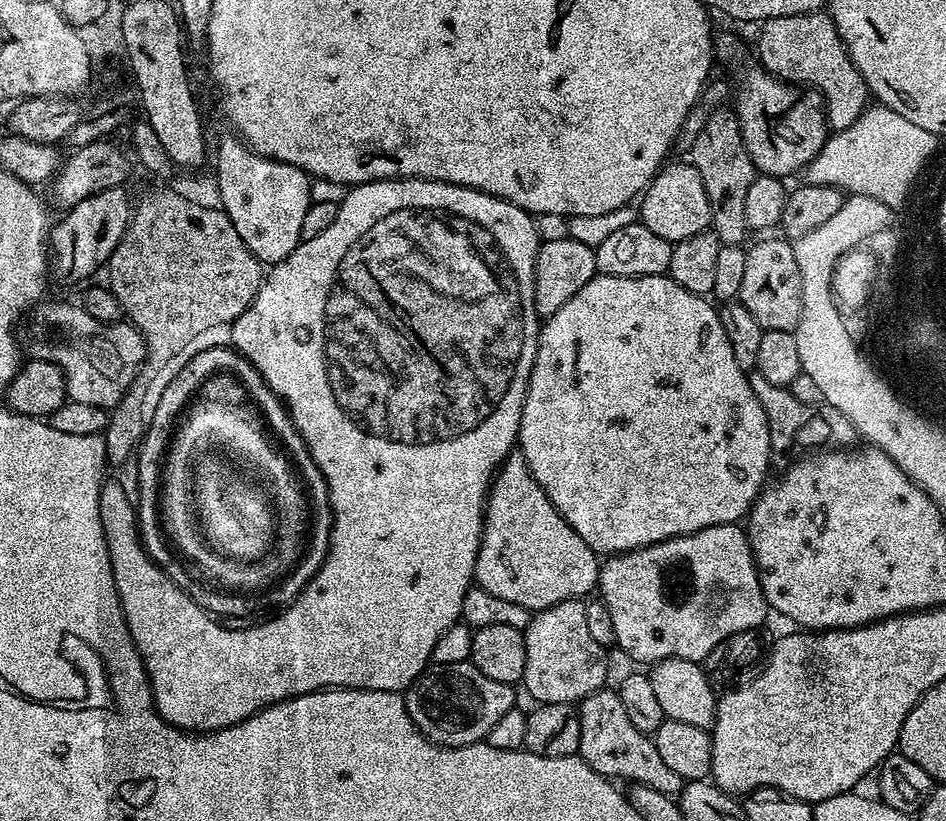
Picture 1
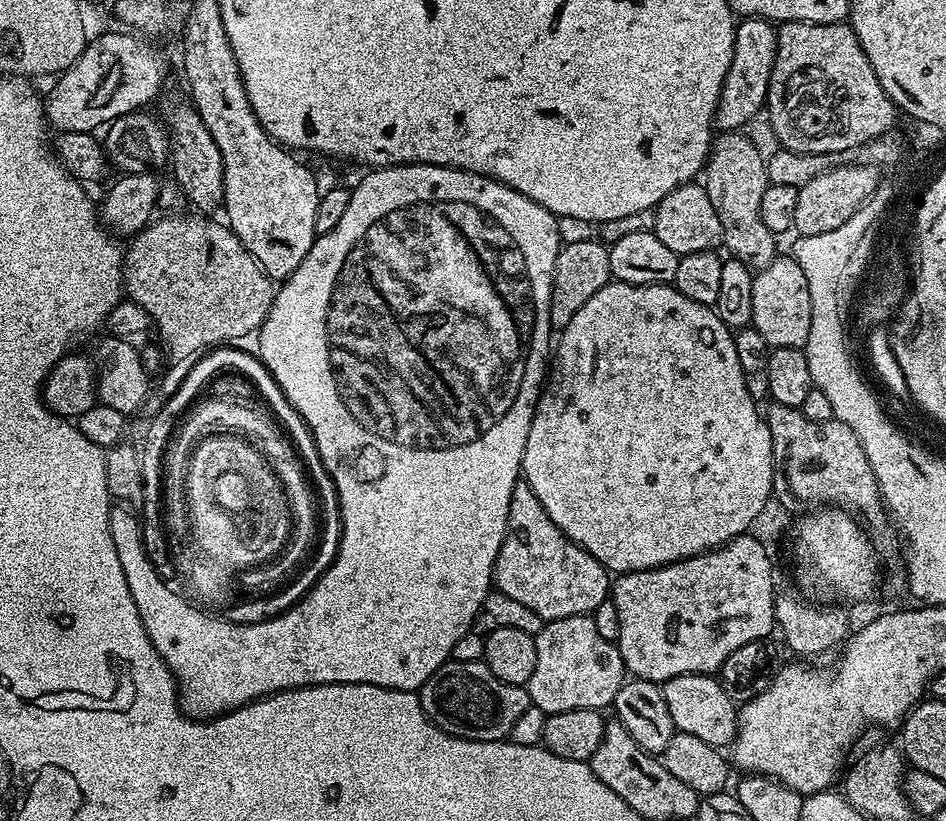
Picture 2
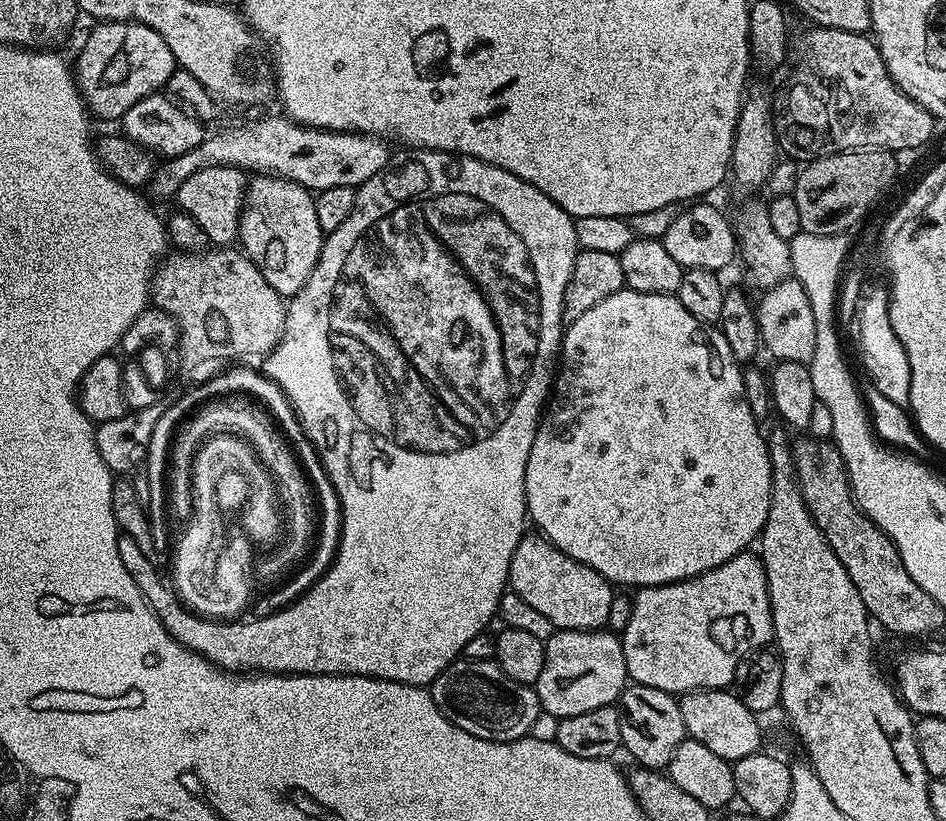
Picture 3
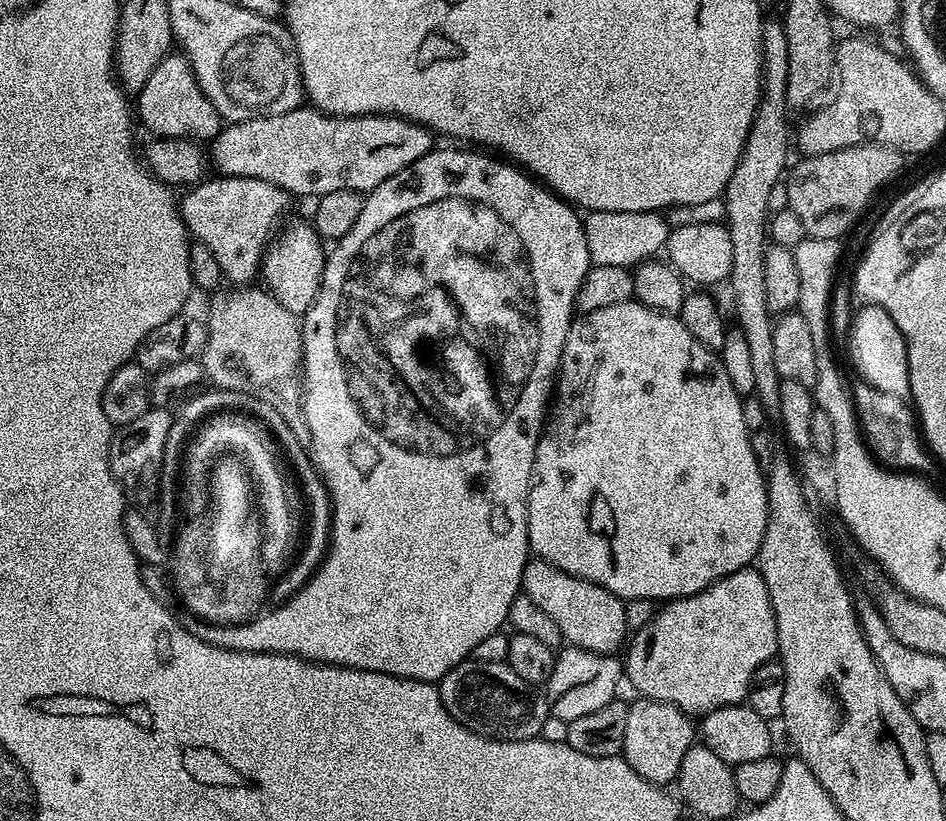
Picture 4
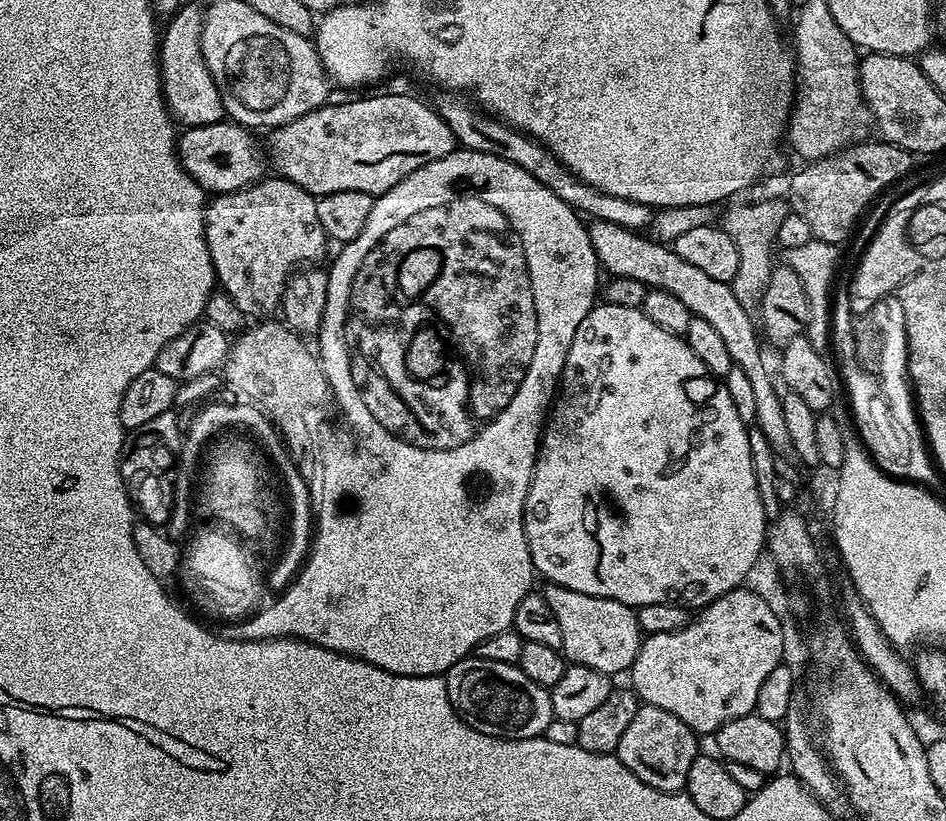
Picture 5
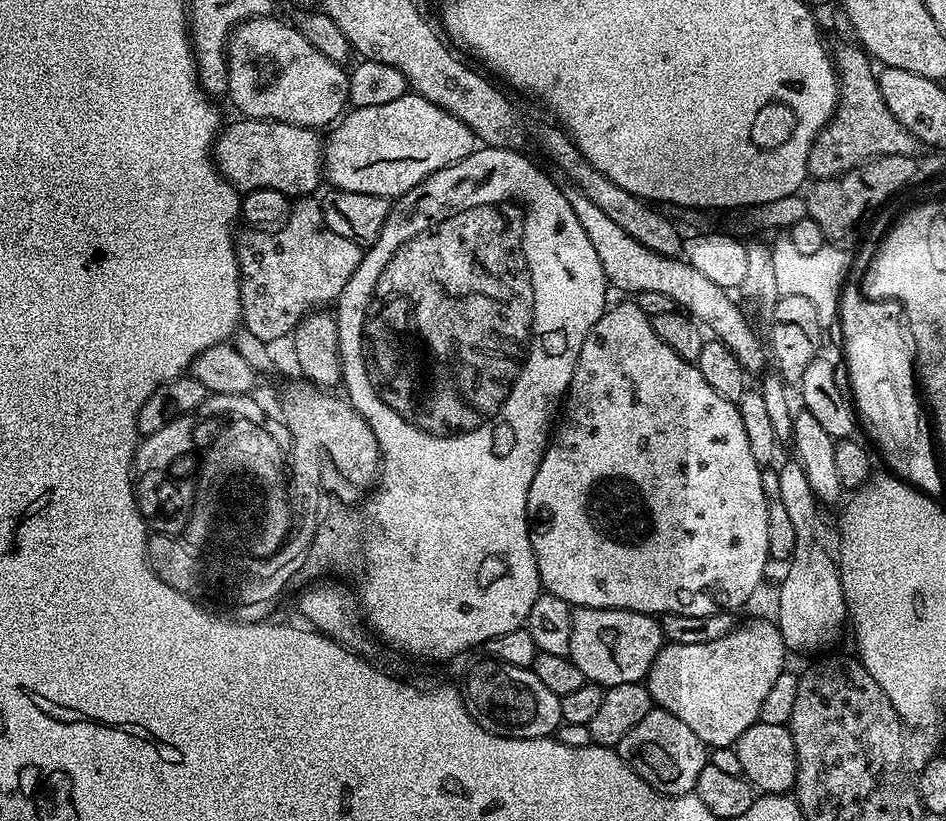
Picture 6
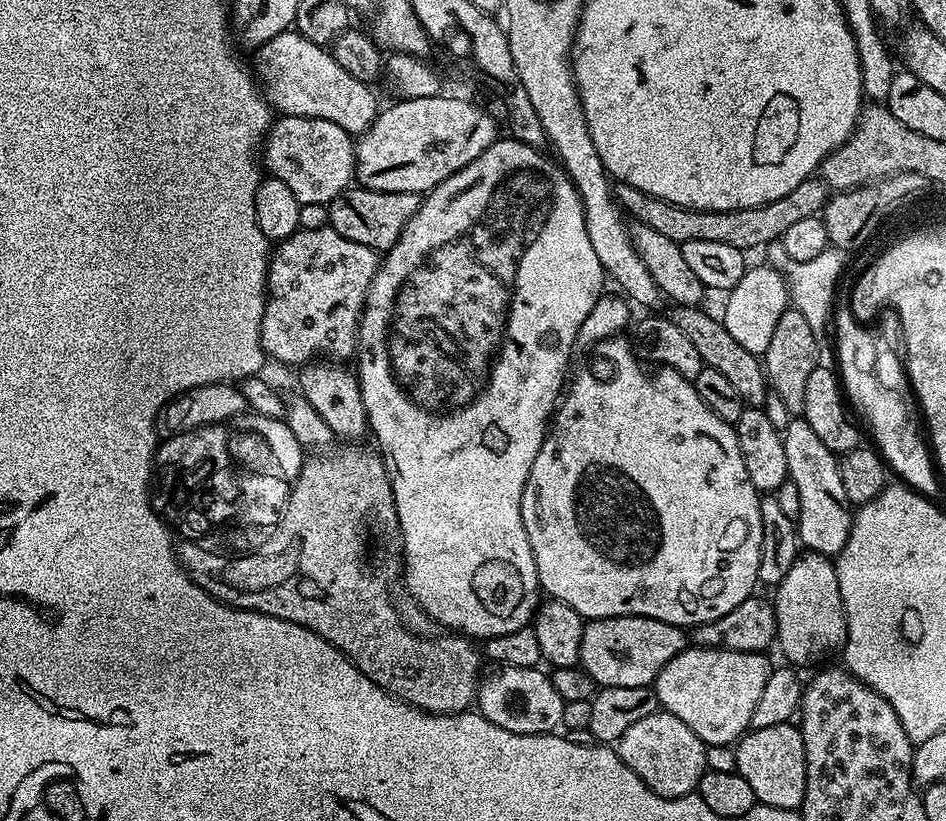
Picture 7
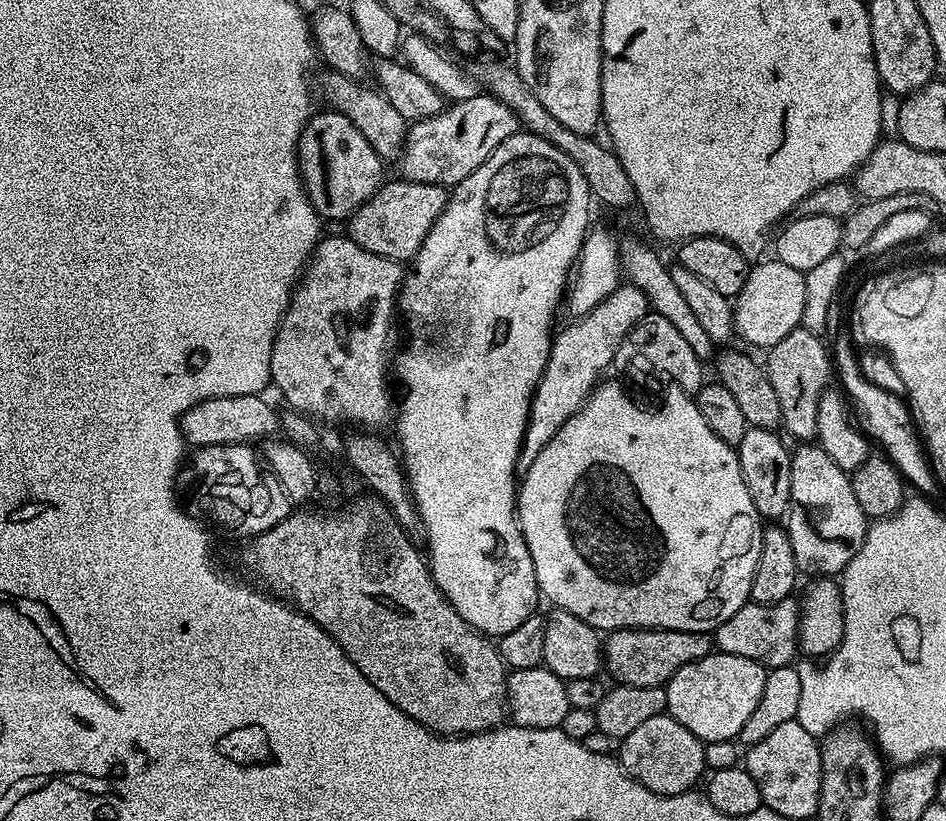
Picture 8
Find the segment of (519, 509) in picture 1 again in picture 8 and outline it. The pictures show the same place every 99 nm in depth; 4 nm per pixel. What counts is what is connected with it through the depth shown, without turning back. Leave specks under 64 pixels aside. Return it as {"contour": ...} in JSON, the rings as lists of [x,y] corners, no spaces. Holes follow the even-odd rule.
{"contour":[[[620,628],[603,641],[603,667],[606,672],[613,676],[613,681],[622,684],[664,686],[682,666],[708,655],[709,652],[713,651],[713,648],[713,637],[706,632],[679,632],[678,630],[666,630],[665,628]]]}

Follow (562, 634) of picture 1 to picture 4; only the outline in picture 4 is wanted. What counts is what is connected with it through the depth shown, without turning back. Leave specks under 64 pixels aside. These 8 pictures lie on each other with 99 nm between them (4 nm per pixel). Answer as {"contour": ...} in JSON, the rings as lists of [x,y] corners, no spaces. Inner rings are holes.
{"contour":[[[565,647],[556,656],[556,665],[552,667],[552,673],[546,681],[546,699],[551,715],[569,721],[582,718],[585,714],[594,714],[594,710],[602,710],[602,706],[617,699],[619,692],[616,691],[620,688],[620,680],[622,684],[625,672],[625,665],[619,655]]]}

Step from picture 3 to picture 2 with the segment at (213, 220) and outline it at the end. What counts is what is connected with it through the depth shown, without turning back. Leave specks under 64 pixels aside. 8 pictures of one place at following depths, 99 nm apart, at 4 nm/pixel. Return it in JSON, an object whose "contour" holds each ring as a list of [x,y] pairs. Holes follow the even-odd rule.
{"contour":[[[191,103],[176,104],[168,112],[168,120],[166,119],[166,129],[170,137],[170,169],[174,175],[175,183],[180,185],[185,196],[193,205],[197,204],[197,209],[208,210],[204,208],[219,209],[224,202],[224,163],[222,162],[222,154],[218,150],[218,145],[214,142],[214,138],[210,138],[210,130],[206,130],[206,126],[202,122],[202,118],[196,113]]]}

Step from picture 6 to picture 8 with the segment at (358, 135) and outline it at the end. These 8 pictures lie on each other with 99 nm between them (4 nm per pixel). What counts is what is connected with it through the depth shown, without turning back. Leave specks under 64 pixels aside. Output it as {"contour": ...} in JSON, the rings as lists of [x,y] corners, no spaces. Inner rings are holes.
{"contour":[[[489,94],[449,103],[444,111],[425,116],[407,129],[406,143],[398,157],[399,175],[414,182],[455,186],[462,178],[474,174],[492,151],[520,127],[514,110]]]}

